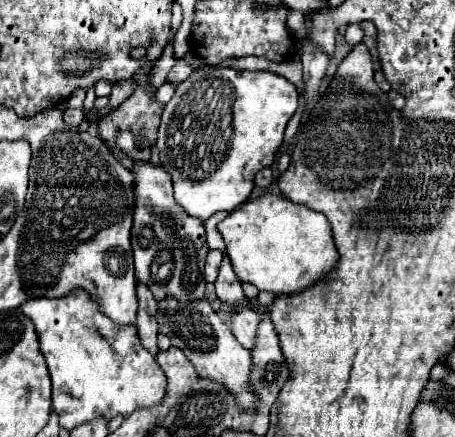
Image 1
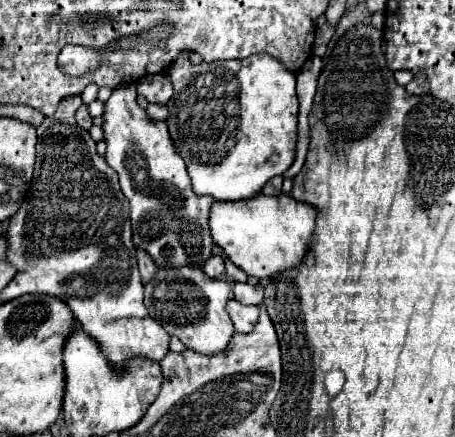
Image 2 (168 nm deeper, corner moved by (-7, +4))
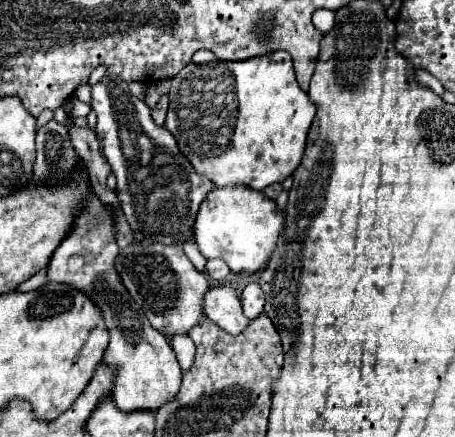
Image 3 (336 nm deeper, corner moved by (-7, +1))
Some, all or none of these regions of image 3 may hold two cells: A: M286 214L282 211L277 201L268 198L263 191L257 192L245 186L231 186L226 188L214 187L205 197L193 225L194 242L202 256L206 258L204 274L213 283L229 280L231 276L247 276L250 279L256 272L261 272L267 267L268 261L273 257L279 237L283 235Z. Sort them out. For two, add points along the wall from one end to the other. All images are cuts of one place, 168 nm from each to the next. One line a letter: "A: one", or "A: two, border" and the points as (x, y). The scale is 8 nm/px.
A: two, border (207, 260), (212, 258), (222, 259), (229, 268), (231, 275)

